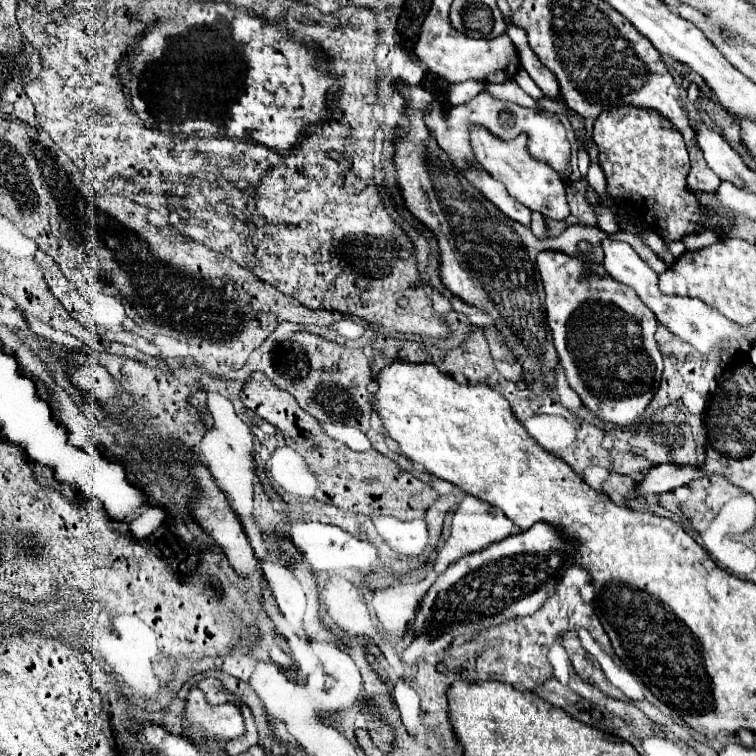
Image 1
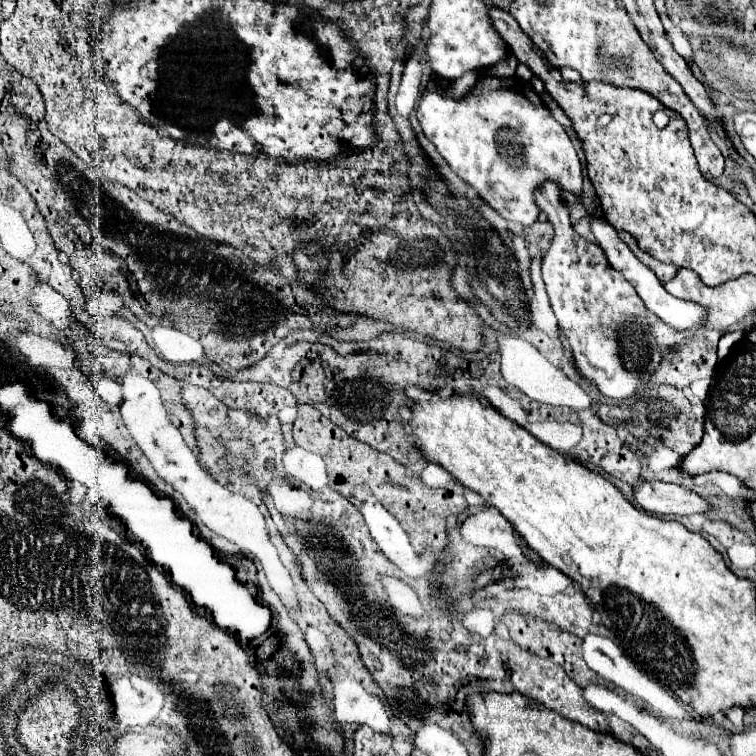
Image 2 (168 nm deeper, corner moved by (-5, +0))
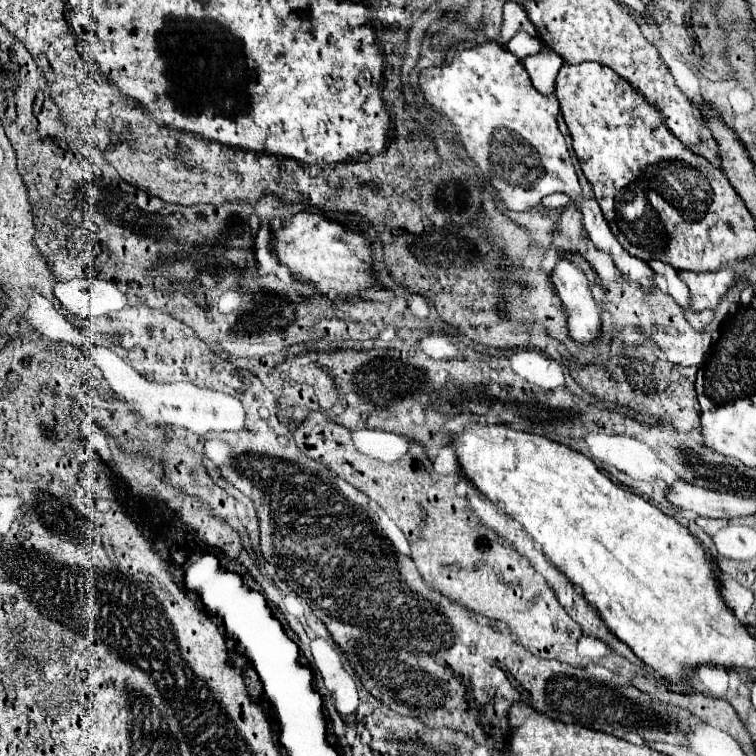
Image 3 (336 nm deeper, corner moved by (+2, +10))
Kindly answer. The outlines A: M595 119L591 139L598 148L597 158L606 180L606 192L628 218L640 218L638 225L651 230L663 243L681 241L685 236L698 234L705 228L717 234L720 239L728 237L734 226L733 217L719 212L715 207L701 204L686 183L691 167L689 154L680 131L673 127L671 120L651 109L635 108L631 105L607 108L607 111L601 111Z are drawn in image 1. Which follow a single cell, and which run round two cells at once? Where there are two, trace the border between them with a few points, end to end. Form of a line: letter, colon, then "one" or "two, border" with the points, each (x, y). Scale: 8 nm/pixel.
A: one

